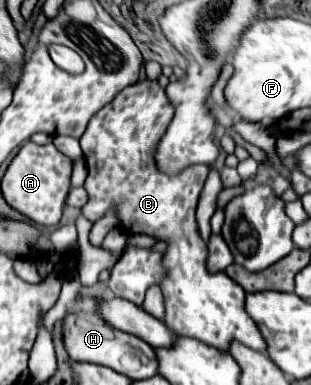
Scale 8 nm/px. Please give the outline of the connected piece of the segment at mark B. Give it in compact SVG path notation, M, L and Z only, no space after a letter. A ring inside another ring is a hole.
M144 80L136 82L134 86L128 86L128 90L122 90L110 106L104 106L88 124L86 132L80 138L80 146L86 158L88 166L88 178L86 178L86 192L90 196L88 204L82 208L82 214L96 222L110 206L116 206L120 228L128 234L150 234L158 236L160 240L168 242L168 248L164 252L164 266L168 268L168 276L162 280L160 288L164 294L166 304L166 326L170 326L178 336L196 338L208 346L214 346L216 350L222 350L230 354L232 342L240 342L252 350L266 352L266 340L260 334L256 322L246 312L246 292L242 286L238 286L232 278L226 274L212 274L206 268L208 248L202 242L198 228L196 228L196 206L202 192L202 186L206 182L206 176L210 172L208 166L192 166L190 170L184 170L178 174L178 178L166 178L164 174L158 174L158 168L154 168L154 150L158 144L158 138L162 138L166 126L170 124L170 118L174 116L174 110L164 94L164 88L156 80Z

